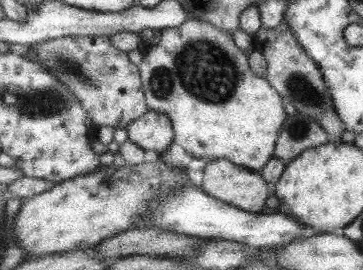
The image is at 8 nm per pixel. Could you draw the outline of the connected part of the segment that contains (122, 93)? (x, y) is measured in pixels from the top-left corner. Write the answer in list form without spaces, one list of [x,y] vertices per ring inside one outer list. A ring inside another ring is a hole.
[[[106,35],[44,41],[35,45],[25,58],[48,66],[48,70],[74,92],[75,98],[84,104],[88,115],[98,126],[125,128],[148,112],[143,86],[140,86],[141,78],[138,78],[139,67],[132,66],[126,53],[113,47]]]

